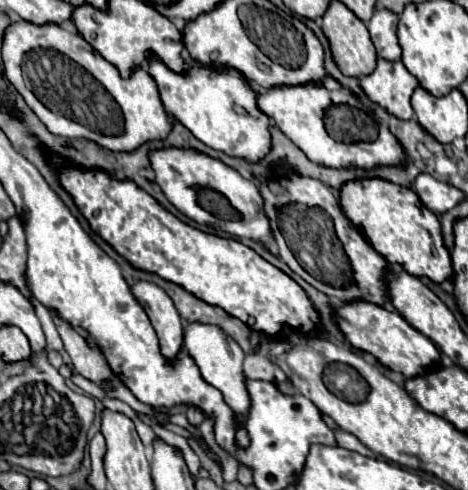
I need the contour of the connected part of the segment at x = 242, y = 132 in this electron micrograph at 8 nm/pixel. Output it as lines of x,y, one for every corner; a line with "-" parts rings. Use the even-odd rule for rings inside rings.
156,58
150,60
148,66
160,88
160,98
166,110
174,114
174,118
182,122
200,142
250,164
256,164
268,156
268,152
272,150
272,120
264,112
260,112
256,104
258,94
250,88
246,78
238,70
204,66
190,68
184,74
176,74
-
238,106
246,110
246,114
242,114

